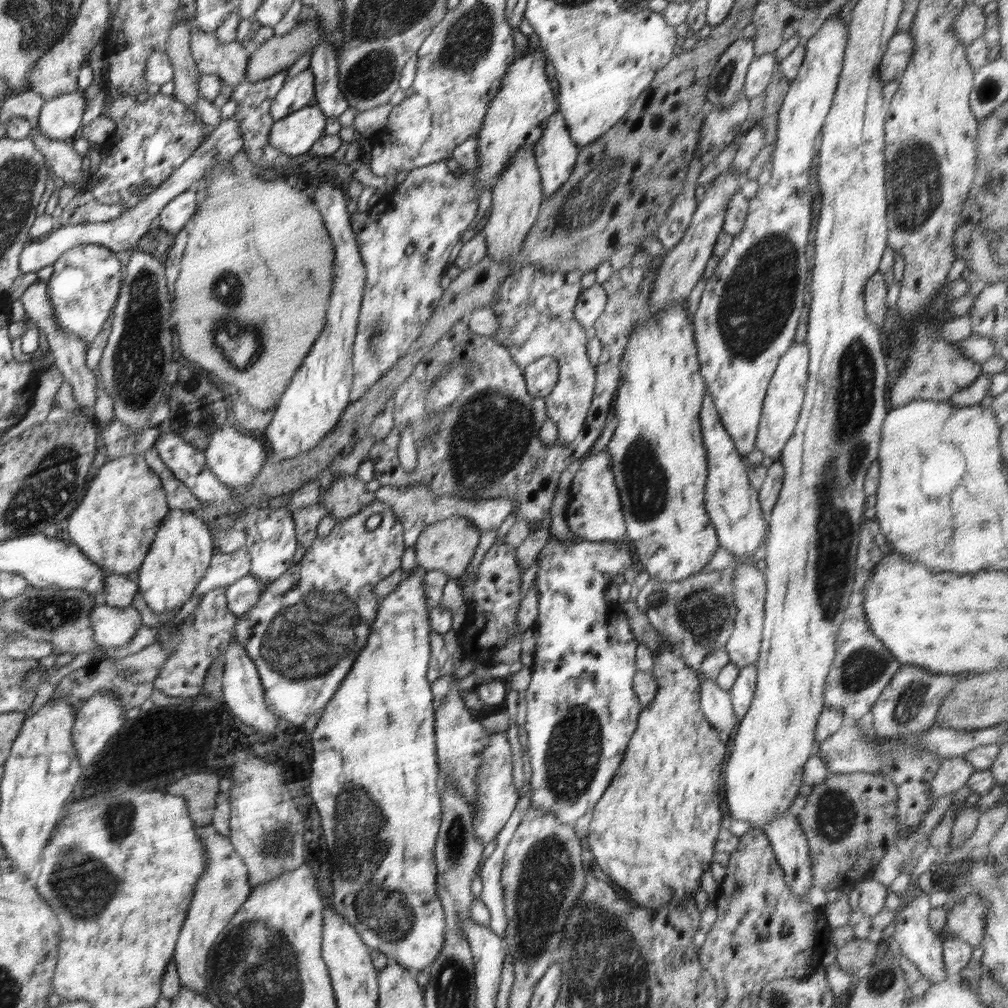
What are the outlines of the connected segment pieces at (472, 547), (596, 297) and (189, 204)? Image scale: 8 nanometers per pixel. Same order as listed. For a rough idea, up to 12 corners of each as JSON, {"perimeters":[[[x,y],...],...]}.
{"perimeters":[[[462,516],[434,522],[416,541],[416,563],[458,579],[481,532]],[[597,282],[585,289],[574,309],[585,328],[601,316],[607,294]],[[196,192],[176,195],[156,226],[176,234],[196,213]]]}

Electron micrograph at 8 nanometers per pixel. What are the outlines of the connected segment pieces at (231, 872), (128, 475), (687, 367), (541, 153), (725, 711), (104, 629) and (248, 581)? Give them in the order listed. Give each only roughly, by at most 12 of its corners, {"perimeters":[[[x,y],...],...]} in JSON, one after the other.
{"perimeters":[[[213,823],[196,826],[206,869],[173,957],[180,984],[207,998],[209,952],[252,888]],[[143,454],[111,459],[68,518],[97,566],[140,570],[168,513]],[[688,298],[640,316],[606,447],[652,580],[719,548]],[[556,111],[536,143],[542,198],[568,181],[578,145]],[[702,678],[700,708],[725,738],[736,726],[729,691]],[[96,601],[95,642],[127,644],[143,626],[135,607]],[[252,573],[226,587],[228,610],[237,616],[260,601],[269,582]]]}

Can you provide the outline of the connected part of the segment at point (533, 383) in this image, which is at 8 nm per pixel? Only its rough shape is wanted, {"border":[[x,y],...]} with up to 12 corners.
{"border":[[556,357],[523,367],[528,393],[547,397],[558,382]]}

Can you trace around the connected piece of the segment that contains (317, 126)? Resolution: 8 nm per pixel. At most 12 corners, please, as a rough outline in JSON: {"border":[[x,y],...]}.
{"border":[[311,103],[274,122],[268,144],[304,156],[327,118]]}

